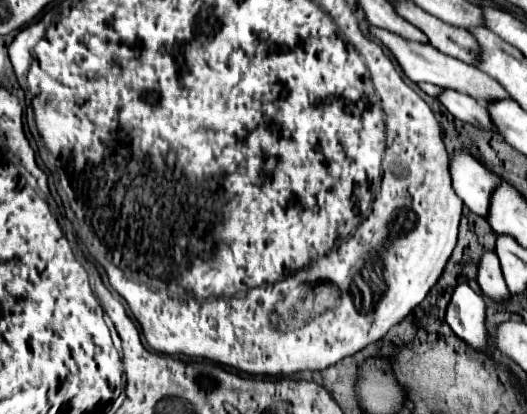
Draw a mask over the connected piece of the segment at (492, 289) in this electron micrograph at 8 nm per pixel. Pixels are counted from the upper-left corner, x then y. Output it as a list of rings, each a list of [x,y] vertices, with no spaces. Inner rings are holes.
[[[488,249],[484,251],[484,257],[478,267],[478,283],[482,293],[492,301],[504,303],[510,299],[510,291],[506,287],[506,281],[502,277],[502,269],[494,251],[488,251]]]

